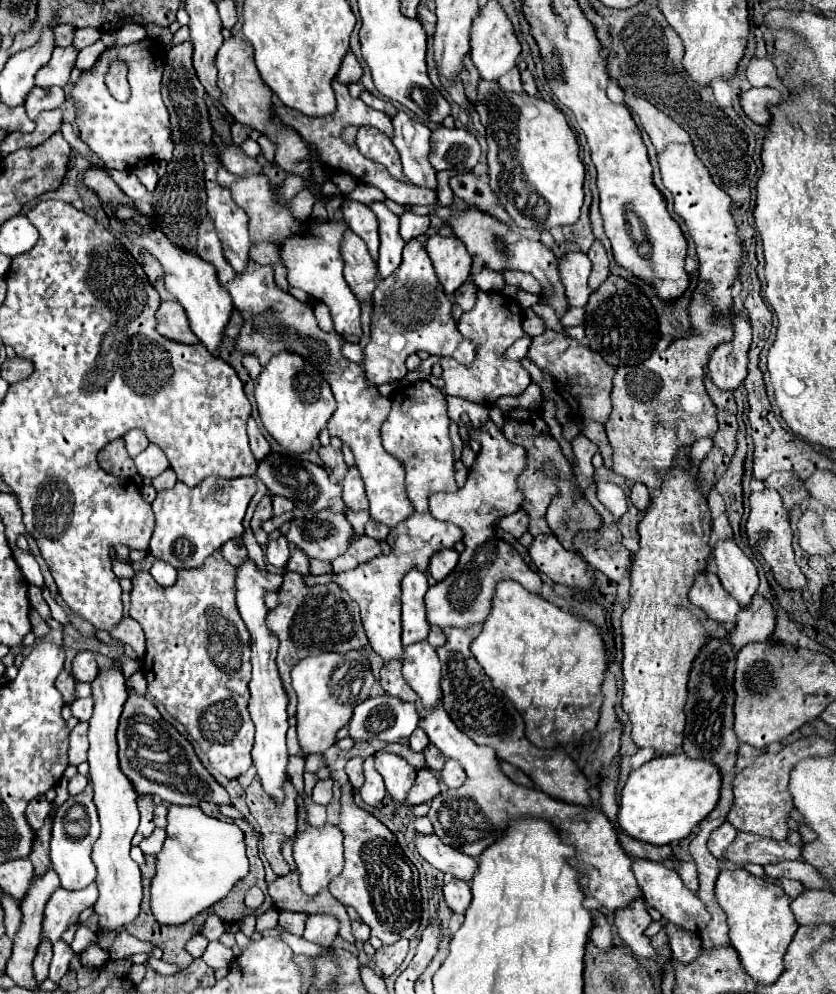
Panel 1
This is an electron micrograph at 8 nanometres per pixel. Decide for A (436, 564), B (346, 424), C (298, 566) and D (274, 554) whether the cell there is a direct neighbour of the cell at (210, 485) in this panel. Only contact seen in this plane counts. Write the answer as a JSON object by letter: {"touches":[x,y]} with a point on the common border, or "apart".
{"A":"apart","B":"apart","C":"apart","D":"apart"}

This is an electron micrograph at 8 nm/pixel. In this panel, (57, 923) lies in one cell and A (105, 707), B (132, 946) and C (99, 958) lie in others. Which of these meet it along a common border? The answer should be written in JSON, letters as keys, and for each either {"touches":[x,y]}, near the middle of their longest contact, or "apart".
{"A":{"touches":[97,891]},"B":"apart","C":"apart"}

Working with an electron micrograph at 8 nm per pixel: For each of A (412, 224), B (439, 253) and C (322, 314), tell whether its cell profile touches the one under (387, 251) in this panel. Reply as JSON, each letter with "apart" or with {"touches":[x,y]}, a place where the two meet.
{"A":{"touches":[399,232]},"B":"apart","C":"apart"}

